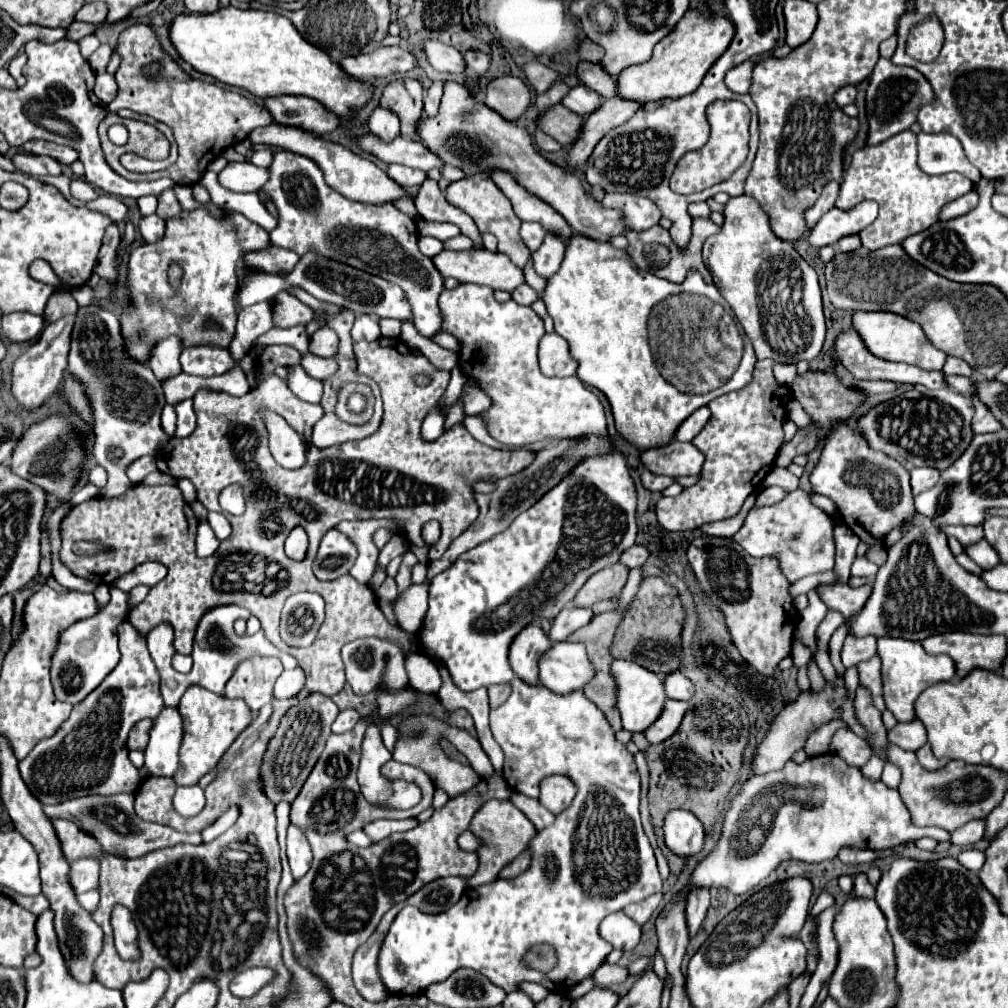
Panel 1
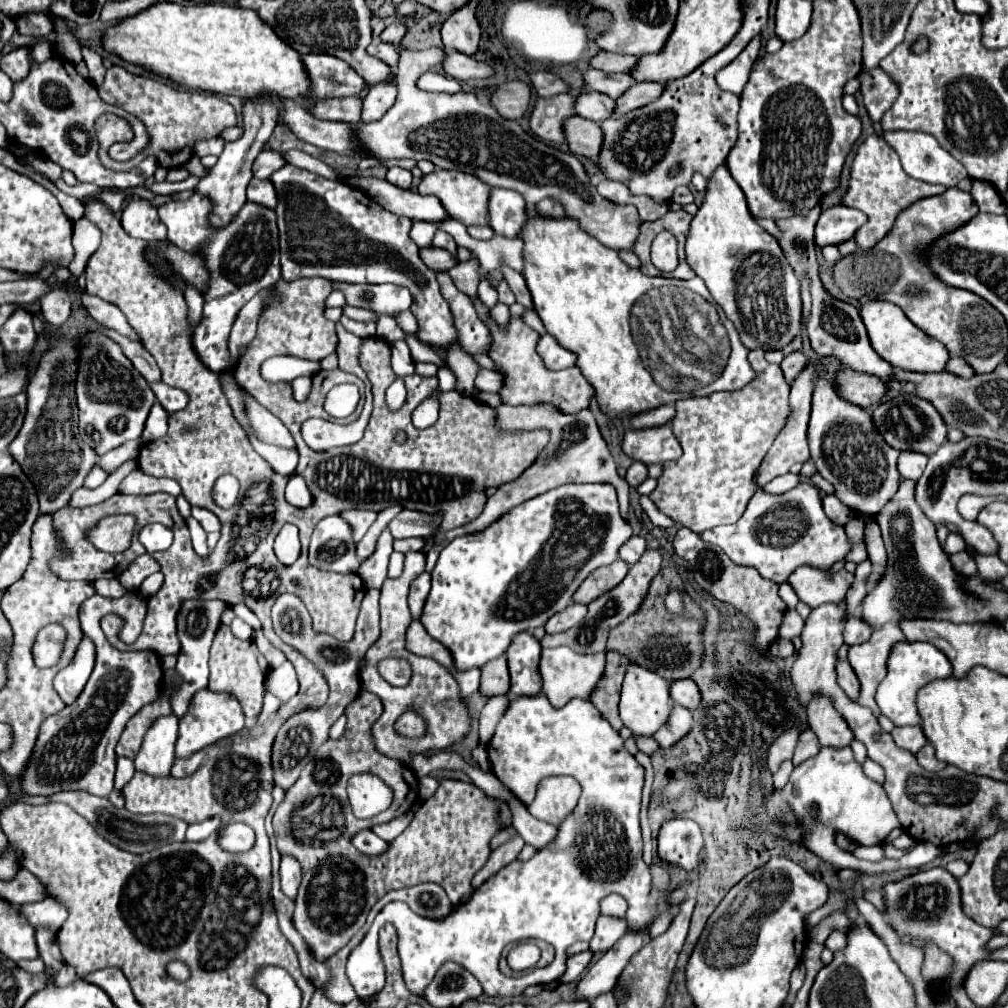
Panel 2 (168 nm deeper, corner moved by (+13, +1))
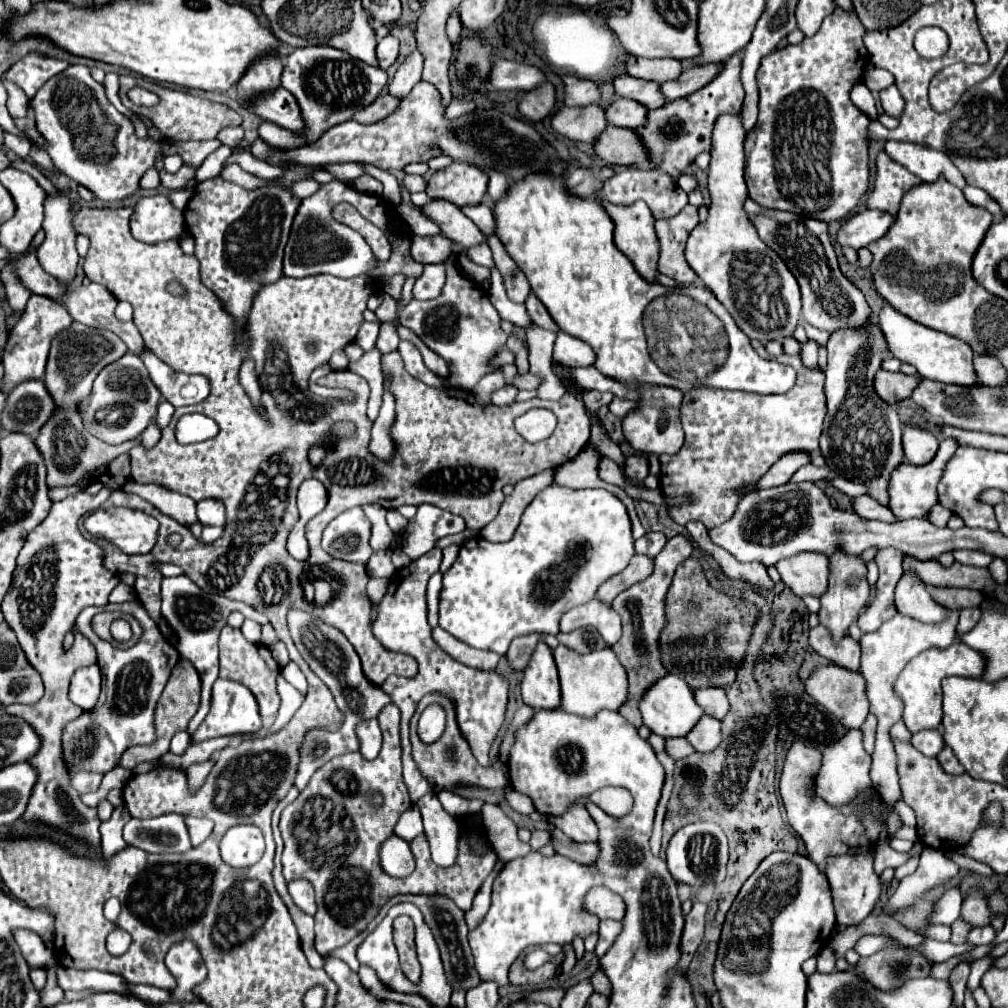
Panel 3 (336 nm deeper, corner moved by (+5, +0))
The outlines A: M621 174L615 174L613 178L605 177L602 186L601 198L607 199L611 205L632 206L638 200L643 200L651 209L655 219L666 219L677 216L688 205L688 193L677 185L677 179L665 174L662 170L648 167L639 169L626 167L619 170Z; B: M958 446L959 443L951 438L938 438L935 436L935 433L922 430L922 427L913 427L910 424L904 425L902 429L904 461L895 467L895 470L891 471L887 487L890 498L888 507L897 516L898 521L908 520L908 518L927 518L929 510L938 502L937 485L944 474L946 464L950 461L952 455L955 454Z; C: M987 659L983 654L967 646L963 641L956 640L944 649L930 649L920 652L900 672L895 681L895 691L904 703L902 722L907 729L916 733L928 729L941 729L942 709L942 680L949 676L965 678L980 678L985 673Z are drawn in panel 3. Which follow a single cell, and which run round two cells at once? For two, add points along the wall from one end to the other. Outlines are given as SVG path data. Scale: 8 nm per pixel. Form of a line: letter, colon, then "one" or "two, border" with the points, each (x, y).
A: one
B: two, border (939, 438), (934, 456), (929, 461), (921, 465), (914, 465), (909, 461), (904, 461)
C: one

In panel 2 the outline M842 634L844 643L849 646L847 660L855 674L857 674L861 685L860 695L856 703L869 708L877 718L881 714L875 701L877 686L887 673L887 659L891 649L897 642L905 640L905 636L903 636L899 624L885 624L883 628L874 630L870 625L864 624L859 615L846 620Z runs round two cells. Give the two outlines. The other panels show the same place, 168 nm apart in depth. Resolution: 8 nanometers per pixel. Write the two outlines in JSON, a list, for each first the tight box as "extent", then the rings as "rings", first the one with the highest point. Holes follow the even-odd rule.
[{"extent":[843,616,873,647],"rings":[[[860,616],[850,617],[846,620],[844,625],[843,639],[844,643],[849,647],[853,645],[862,645],[865,641],[868,641],[873,634],[873,630],[870,625],[864,624],[864,621],[860,620]]]},{"extent":[848,624,905,717],"rings":[[[885,624],[873,630],[868,641],[848,649],[848,662],[860,681],[858,705],[867,707],[875,717],[881,714],[875,701],[876,689],[887,673],[887,659],[897,642],[905,640],[899,624]]]}]

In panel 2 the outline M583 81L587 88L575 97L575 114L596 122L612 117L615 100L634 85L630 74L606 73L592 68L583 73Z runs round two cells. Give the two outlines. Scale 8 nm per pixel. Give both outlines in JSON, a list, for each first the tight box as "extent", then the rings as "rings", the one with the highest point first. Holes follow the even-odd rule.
[{"extent":[583,68,634,100],"rings":[[[592,68],[583,73],[583,81],[585,87],[604,93],[614,100],[617,100],[631,85],[634,85],[634,80],[630,74],[606,73]]]},{"extent":[574,88,615,122],"rings":[[[591,88],[580,90],[575,97],[574,110],[576,116],[590,121],[600,122],[609,119],[615,109],[615,100],[604,93]]]}]

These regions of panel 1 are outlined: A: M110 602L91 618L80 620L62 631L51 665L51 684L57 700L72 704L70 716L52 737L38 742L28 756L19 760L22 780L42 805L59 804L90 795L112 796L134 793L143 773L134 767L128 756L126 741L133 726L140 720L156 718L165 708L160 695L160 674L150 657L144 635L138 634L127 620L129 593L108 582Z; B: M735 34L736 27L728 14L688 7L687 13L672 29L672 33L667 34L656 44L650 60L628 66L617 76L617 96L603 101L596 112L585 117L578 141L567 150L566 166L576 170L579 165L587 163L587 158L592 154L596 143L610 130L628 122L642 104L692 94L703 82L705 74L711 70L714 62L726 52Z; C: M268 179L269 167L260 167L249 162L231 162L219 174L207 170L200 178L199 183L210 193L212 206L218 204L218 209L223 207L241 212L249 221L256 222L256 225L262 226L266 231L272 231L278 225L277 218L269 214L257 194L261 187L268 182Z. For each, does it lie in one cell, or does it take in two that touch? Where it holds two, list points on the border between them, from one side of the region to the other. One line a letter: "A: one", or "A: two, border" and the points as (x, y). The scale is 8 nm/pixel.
A: two, border (126, 619), (116, 628), (120, 654), (118, 661), (107, 676), (81, 701), (73, 706)
B: two, border (616, 96), (625, 97), (628, 100), (637, 100), (642, 103)
C: two, border (218, 174), (217, 180), (225, 188), (237, 192), (257, 192)

